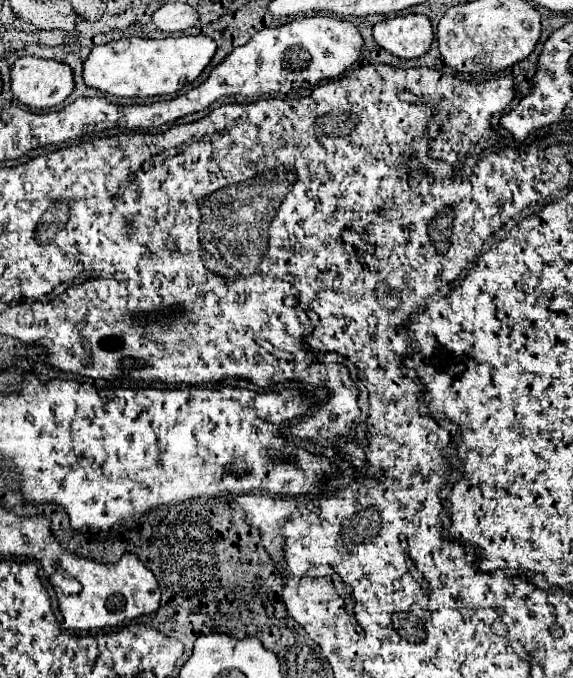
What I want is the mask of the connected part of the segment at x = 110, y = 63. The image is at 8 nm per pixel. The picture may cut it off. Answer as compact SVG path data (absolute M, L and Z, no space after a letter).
M170 36L170 38L122 38L104 46L94 46L84 62L84 82L90 88L112 96L166 96L178 92L186 82L194 82L210 64L216 42L208 36Z

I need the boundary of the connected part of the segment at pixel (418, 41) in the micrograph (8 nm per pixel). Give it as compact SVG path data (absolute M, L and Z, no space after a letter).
M408 14L374 24L374 40L398 58L418 58L430 50L434 34L426 16Z

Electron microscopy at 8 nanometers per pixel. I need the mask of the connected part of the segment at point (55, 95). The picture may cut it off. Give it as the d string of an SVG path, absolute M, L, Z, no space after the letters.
M24 56L24 58L18 58L12 68L12 94L30 108L42 110L42 108L52 108L56 104L62 104L72 94L72 90L74 90L72 68L64 62Z

